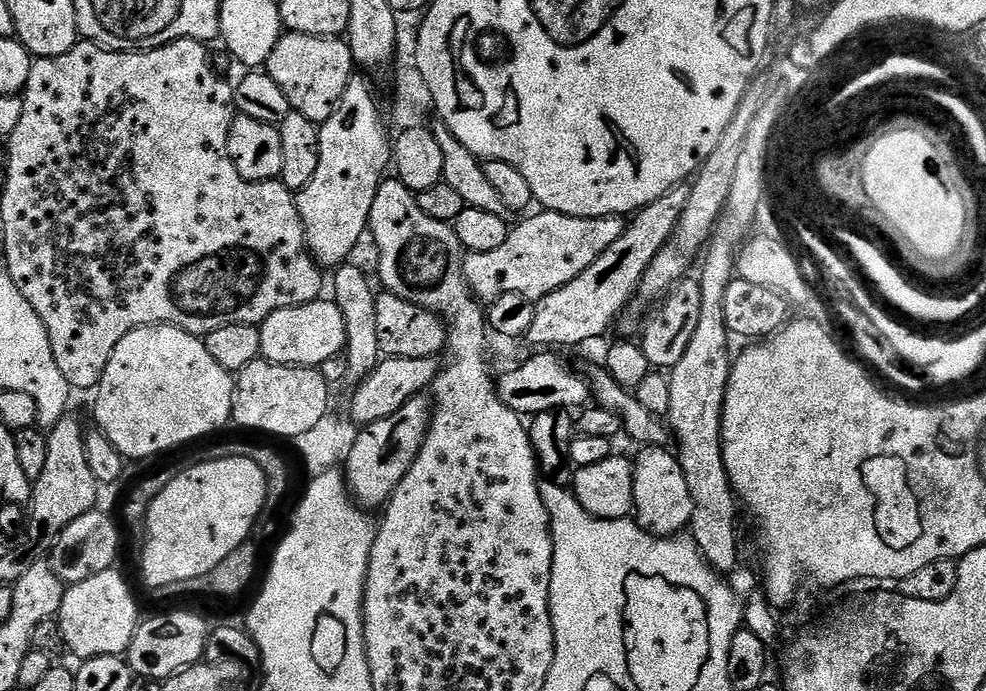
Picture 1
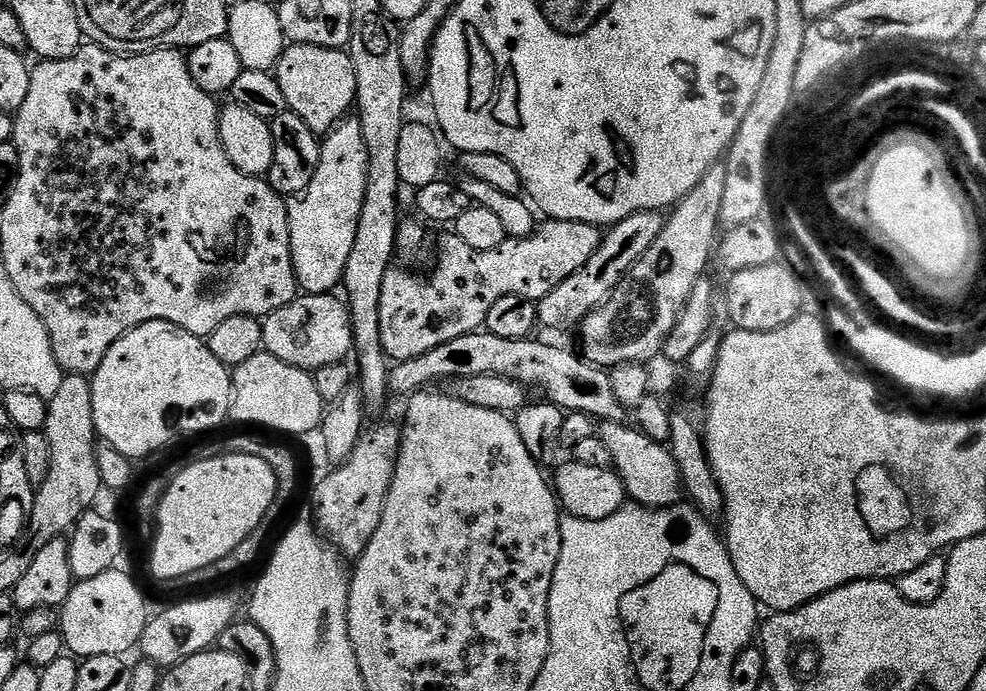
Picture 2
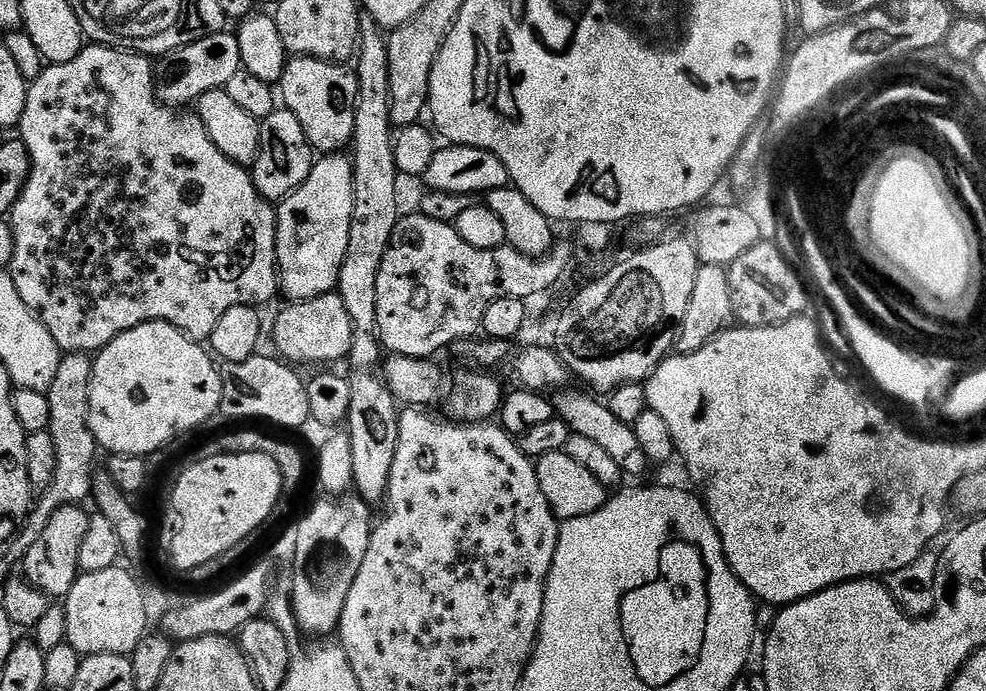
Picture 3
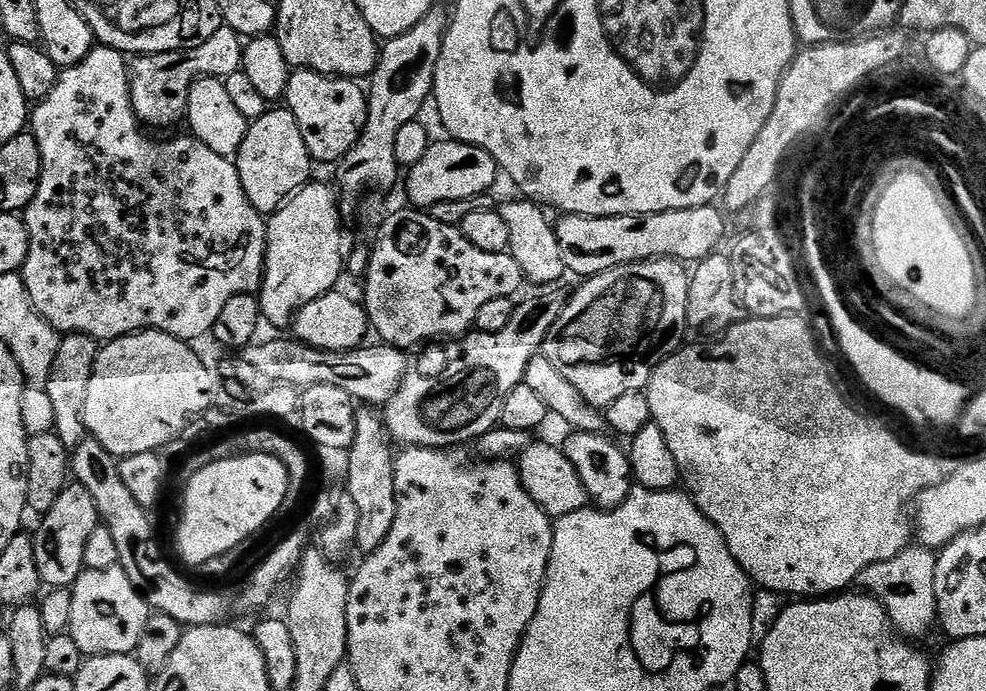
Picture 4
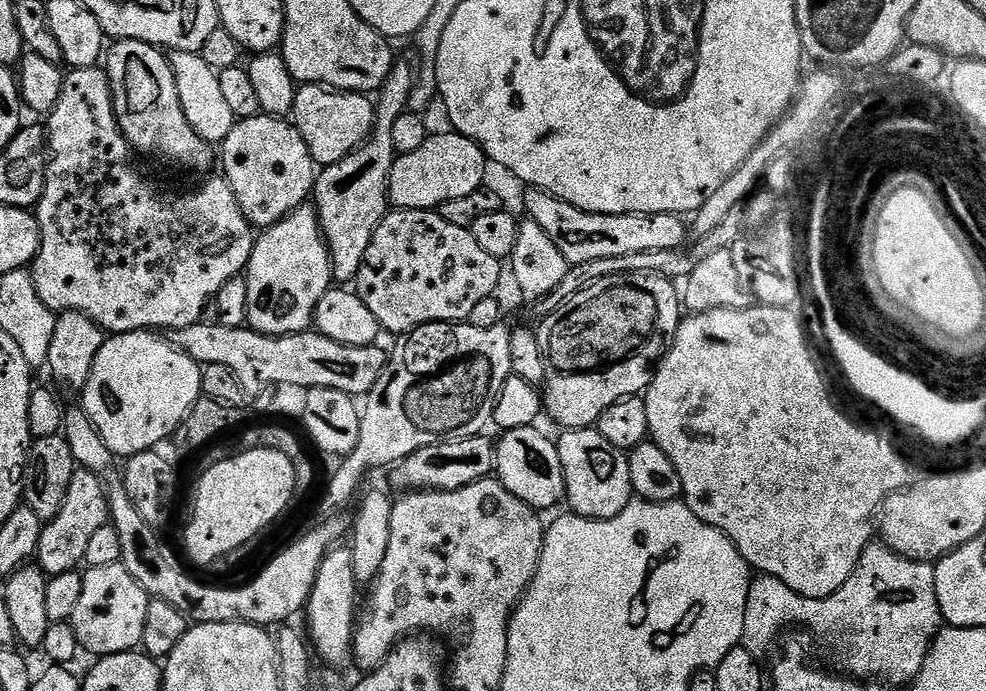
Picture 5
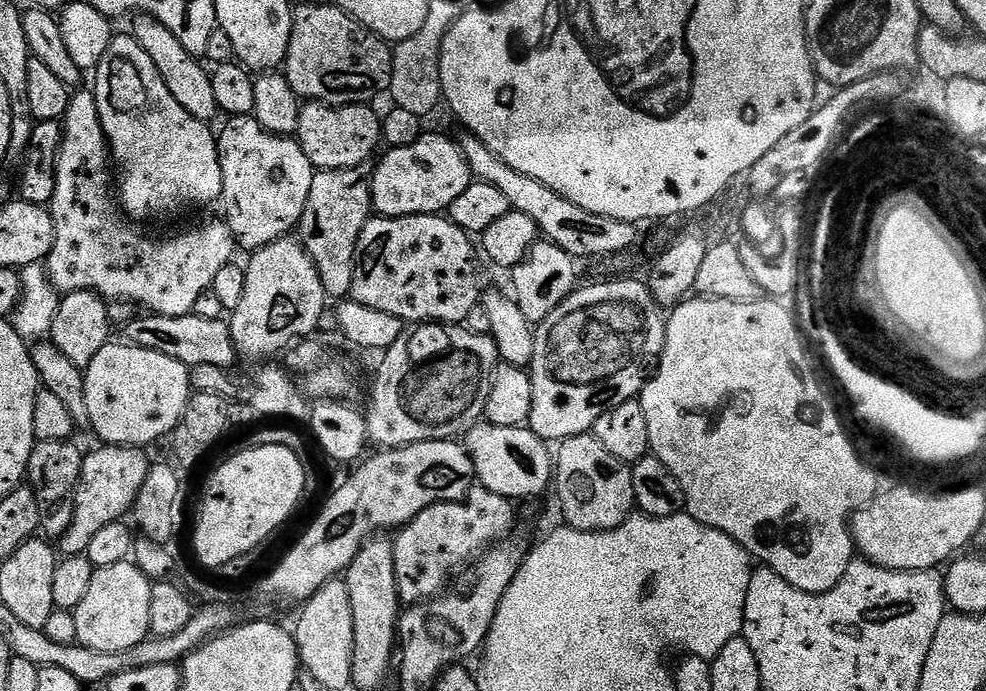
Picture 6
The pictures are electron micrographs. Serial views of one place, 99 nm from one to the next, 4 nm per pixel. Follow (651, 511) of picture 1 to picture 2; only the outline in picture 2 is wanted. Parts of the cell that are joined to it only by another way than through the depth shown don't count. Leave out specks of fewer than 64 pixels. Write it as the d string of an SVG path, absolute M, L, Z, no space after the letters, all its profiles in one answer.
M601 423L598 435L606 450L610 450L612 468L620 473L627 499L631 503L641 504L643 508L668 508L672 504L681 503L680 471L668 444L659 444L639 428L627 423Z

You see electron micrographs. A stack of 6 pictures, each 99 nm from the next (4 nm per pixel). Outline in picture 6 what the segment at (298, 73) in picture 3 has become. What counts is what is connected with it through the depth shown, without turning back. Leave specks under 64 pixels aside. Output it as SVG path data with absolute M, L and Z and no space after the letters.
M305 103L300 110L295 139L299 140L306 158L310 158L313 169L325 172L367 165L367 160L377 155L376 147L382 144L382 116L374 109L366 104Z

